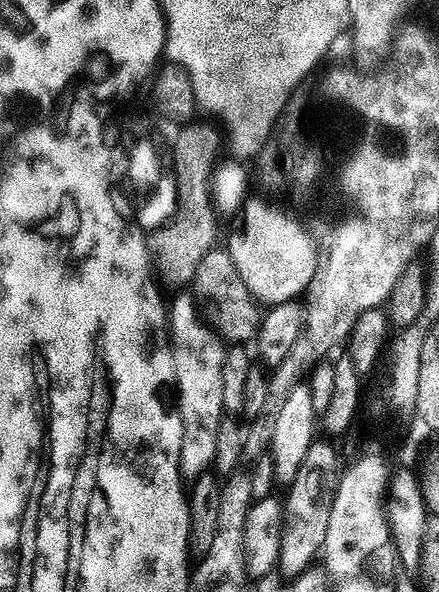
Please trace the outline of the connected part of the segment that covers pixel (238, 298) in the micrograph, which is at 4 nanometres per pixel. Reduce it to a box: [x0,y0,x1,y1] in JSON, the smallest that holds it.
[190,246,262,345]

